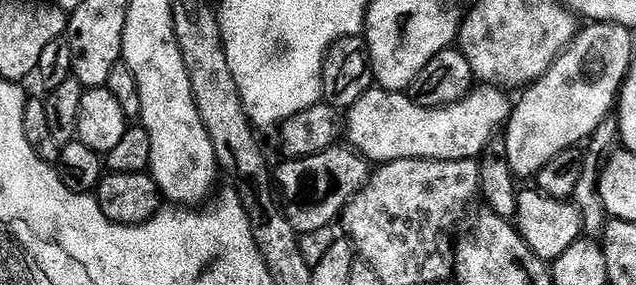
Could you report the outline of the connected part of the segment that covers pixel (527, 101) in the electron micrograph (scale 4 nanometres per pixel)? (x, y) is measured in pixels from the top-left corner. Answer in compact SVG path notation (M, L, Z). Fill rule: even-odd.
M597 71L599 75L599 81L597 83L581 83L581 79L577 79L579 83L571 83L571 81L547 81L547 85L541 89L543 85L542 79L536 79L535 82L529 84L528 87L524 88L520 92L521 100L516 100L515 106L512 108L512 111L509 114L509 122L505 124L503 128L503 140L505 143L505 157L507 162L509 162L510 169L513 172L514 176L521 177L521 175L530 175L530 177L536 177L540 171L547 165L549 161L556 157L561 151L566 151L569 148L576 148L579 143L589 141L593 138L593 134L596 133L596 129L599 128L599 125L604 123L605 119L610 118L611 112L614 110L615 104L619 97L609 97L609 87L601 87L601 73Z

